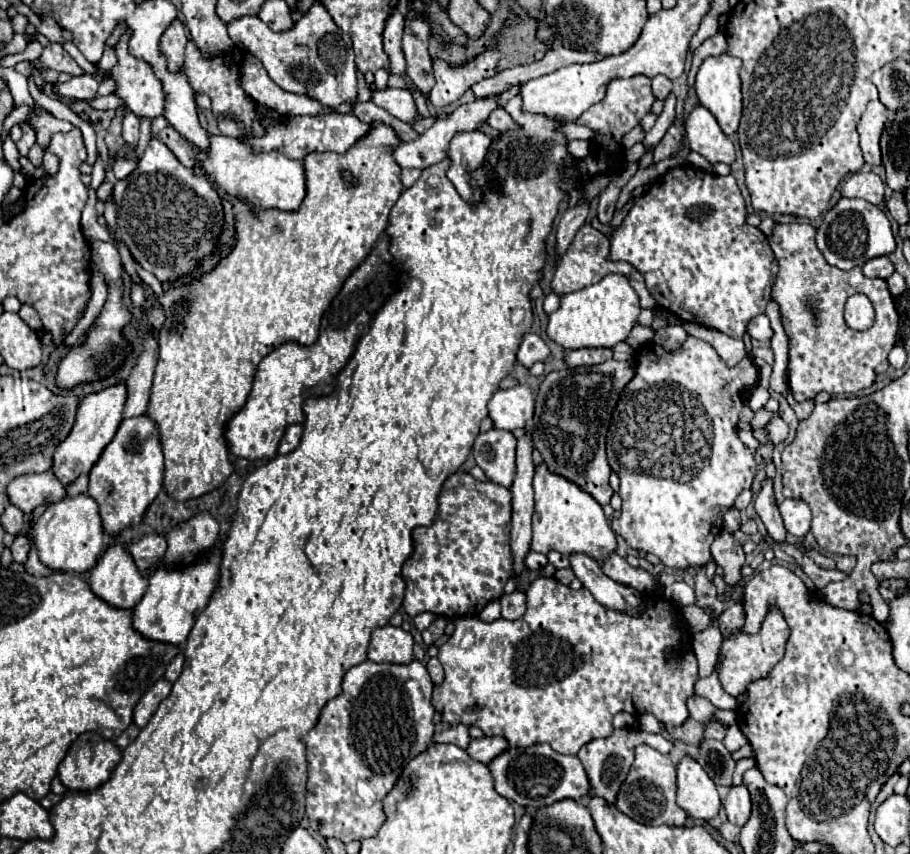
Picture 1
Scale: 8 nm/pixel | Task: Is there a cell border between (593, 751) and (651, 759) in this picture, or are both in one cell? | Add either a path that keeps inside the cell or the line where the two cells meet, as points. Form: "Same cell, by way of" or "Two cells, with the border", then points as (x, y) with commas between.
Two cells, with the border (615, 804), (616, 794), (634, 763), (635, 749), (639, 745), (647, 744), (661, 752), (661, 754), (668, 755)

